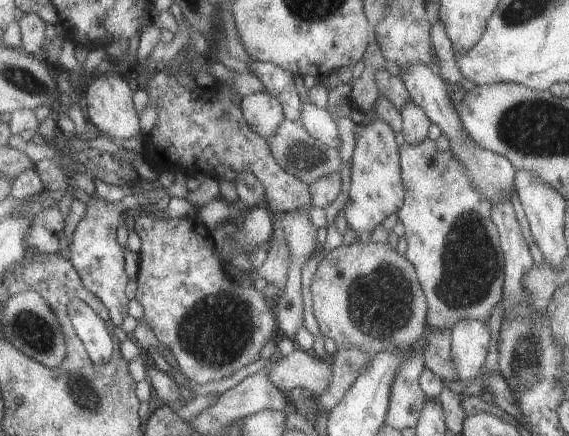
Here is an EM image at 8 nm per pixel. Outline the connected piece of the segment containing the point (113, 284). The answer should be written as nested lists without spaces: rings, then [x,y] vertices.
[[[92,194],[91,200],[86,204],[84,218],[77,224],[69,239],[69,259],[71,263],[80,273],[84,286],[101,300],[109,311],[114,326],[119,328],[120,324],[128,316],[129,300],[128,296],[126,296],[126,286],[128,286],[130,278],[128,278],[128,274],[124,270],[124,264],[126,264],[125,248],[118,244],[116,232],[118,232],[118,226],[122,224],[120,216],[127,209],[137,209],[141,213],[162,214],[162,211],[156,211],[154,204],[150,204],[150,202],[145,207],[135,194],[125,196],[122,200],[113,203],[97,200]]]

